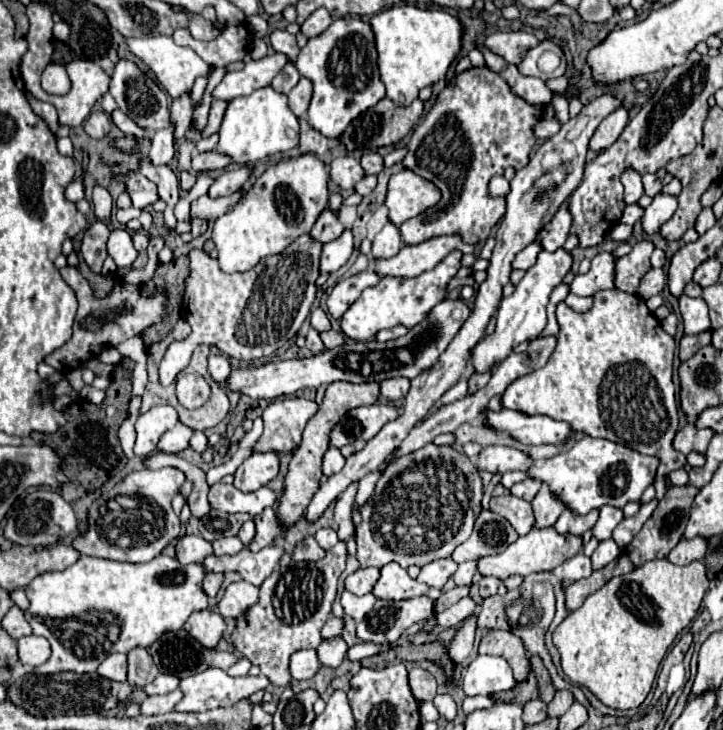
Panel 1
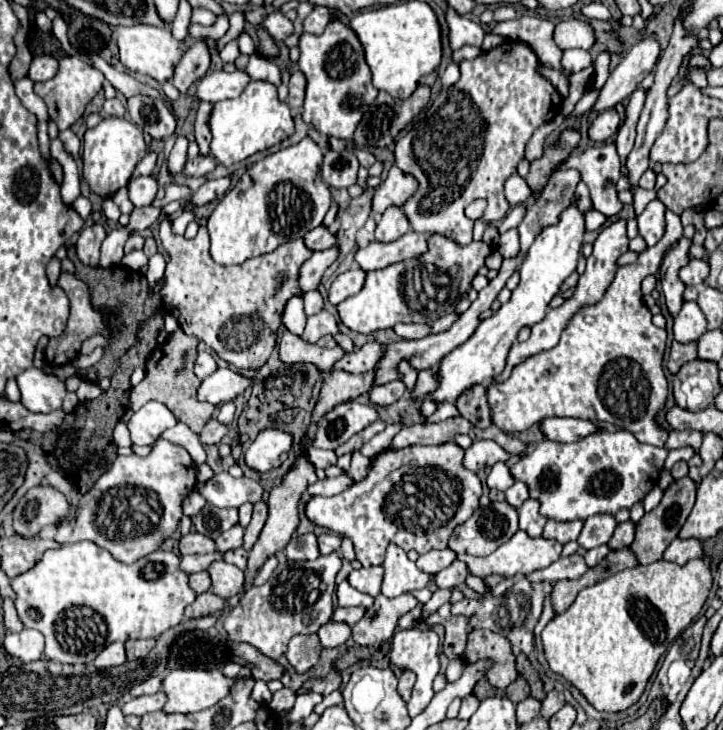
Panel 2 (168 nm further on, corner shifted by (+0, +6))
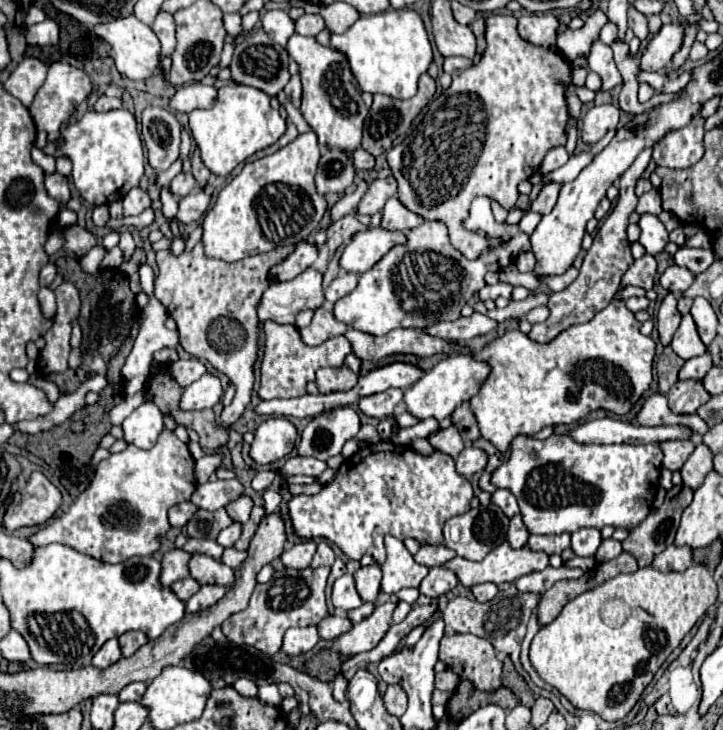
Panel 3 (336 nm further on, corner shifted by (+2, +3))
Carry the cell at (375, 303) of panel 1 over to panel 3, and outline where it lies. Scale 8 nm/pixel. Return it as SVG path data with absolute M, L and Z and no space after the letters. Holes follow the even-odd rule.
M479 196L471 204L471 216L475 228L489 230L489 236L499 238L501 246L481 254L477 260L467 260L461 252L453 250L445 226L441 222L423 222L419 234L407 240L405 246L395 246L377 262L369 272L359 276L357 288L335 302L333 314L349 328L383 336L395 328L427 328L433 322L457 320L461 306L485 286L485 272L499 270L511 264L519 252L529 250L529 236L519 232L517 226L497 224L491 214L489 198Z

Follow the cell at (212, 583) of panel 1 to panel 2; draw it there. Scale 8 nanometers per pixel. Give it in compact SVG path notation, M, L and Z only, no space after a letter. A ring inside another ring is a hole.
M201 571L201 573L189 575L189 587L191 587L195 593L205 593L205 591L209 591L209 589L211 589L209 573L207 573L207 571Z

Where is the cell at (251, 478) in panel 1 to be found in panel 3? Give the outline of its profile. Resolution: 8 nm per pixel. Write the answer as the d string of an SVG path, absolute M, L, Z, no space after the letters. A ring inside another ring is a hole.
M267 418L255 430L251 458L257 464L273 464L291 454L295 448L295 426L287 418Z

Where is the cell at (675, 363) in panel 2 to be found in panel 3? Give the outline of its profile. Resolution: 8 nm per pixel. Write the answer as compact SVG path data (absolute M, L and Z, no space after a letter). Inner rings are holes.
M667 346L663 350L663 354L661 354L659 362L657 362L657 374L659 374L661 392L667 392L677 382L677 374L679 374L683 364L685 364L685 360L681 356L677 356L671 346Z

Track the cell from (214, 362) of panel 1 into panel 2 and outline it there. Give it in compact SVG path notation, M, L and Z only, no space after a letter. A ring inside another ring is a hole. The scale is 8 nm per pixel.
M201 351L199 355L197 355L197 359L195 359L195 375L199 377L199 379L205 379L207 375L211 375L213 371L217 369L217 363L215 363L215 359L209 355L209 353L205 353L205 351Z

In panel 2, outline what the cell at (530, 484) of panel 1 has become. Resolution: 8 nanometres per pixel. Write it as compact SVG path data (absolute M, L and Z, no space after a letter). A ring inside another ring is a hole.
M515 481L515 483L505 491L505 499L507 499L507 503L513 505L515 509L519 509L527 497L529 497L527 485L521 483L521 481Z

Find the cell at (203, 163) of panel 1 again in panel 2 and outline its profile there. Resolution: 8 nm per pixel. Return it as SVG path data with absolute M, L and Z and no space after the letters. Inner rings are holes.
M199 155L199 157L195 157L195 159L191 159L191 161L185 163L183 173L187 177L207 177L207 175L213 173L213 169L215 169L215 161L211 157Z

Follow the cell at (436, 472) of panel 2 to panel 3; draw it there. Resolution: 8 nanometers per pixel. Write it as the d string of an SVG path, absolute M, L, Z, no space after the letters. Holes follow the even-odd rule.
M379 442L361 448L347 458L331 484L315 496L293 496L289 500L289 516L301 538L325 538L337 544L351 560L369 554L383 564L383 536L391 534L399 540L413 538L419 544L443 544L443 524L469 510L473 486L455 472L455 460L435 450L425 456L413 448L393 442Z

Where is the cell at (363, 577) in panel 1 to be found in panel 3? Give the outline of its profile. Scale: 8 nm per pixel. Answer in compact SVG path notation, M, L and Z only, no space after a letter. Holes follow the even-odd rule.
M377 564L359 568L355 574L355 586L363 602L375 602L379 594L379 582L381 582L381 568Z

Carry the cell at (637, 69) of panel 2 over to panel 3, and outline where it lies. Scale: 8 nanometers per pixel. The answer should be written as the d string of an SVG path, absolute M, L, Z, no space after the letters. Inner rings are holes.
M667 24L647 40L647 48L641 54L639 68L645 72L661 72L665 64L671 62L673 54L679 50L683 38L681 24Z

